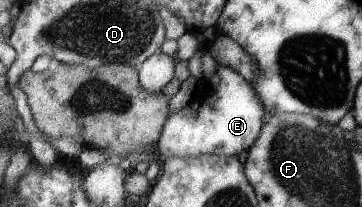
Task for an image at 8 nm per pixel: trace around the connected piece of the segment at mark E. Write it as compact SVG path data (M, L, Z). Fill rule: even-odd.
M217 62L216 72L210 78L198 80L197 90L190 104L170 114L155 146L156 152L166 158L204 154L238 157L240 152L250 150L258 140L266 119L266 110L252 84L231 67Z

